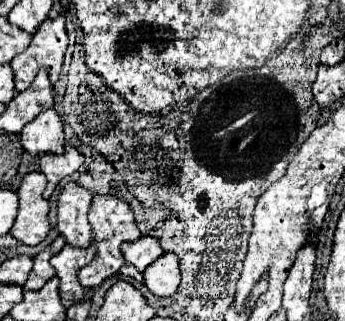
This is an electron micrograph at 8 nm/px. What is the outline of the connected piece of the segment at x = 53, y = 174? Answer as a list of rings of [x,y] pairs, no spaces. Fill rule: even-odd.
[[[68,146],[64,154],[56,156],[56,154],[44,154],[40,158],[40,168],[44,172],[44,176],[48,178],[48,186],[46,186],[46,192],[44,196],[50,198],[54,188],[70,174],[74,174],[80,164],[84,162],[84,156],[74,148],[74,146]]]

